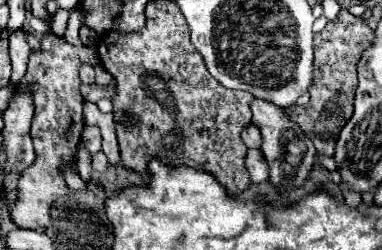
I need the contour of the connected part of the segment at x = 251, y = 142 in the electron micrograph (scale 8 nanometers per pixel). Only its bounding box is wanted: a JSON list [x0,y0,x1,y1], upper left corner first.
[242,125,260,147]

